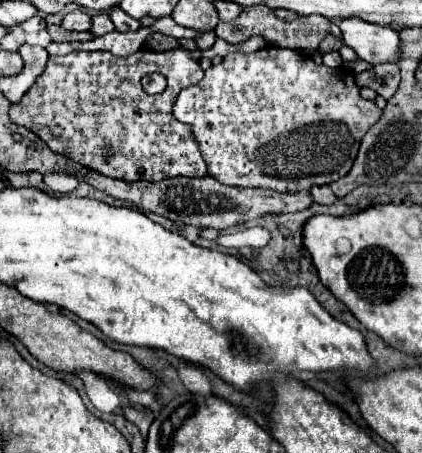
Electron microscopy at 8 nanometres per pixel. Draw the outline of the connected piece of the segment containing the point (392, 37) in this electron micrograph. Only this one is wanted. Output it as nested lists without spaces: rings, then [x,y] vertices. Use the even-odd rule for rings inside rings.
[[[343,19],[339,23],[343,41],[351,47],[359,59],[379,63],[399,63],[401,59],[401,37],[397,29],[373,25],[363,19]]]

